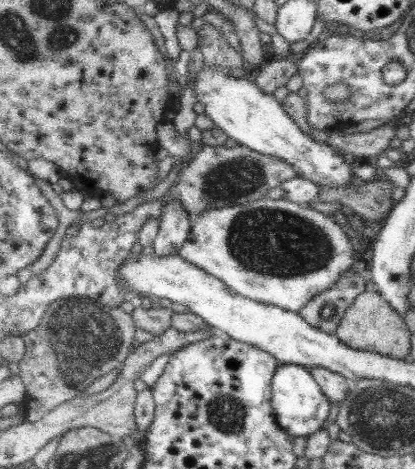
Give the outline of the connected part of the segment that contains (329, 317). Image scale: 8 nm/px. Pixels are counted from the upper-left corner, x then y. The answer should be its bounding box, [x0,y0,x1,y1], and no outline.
[298,268,374,334]

